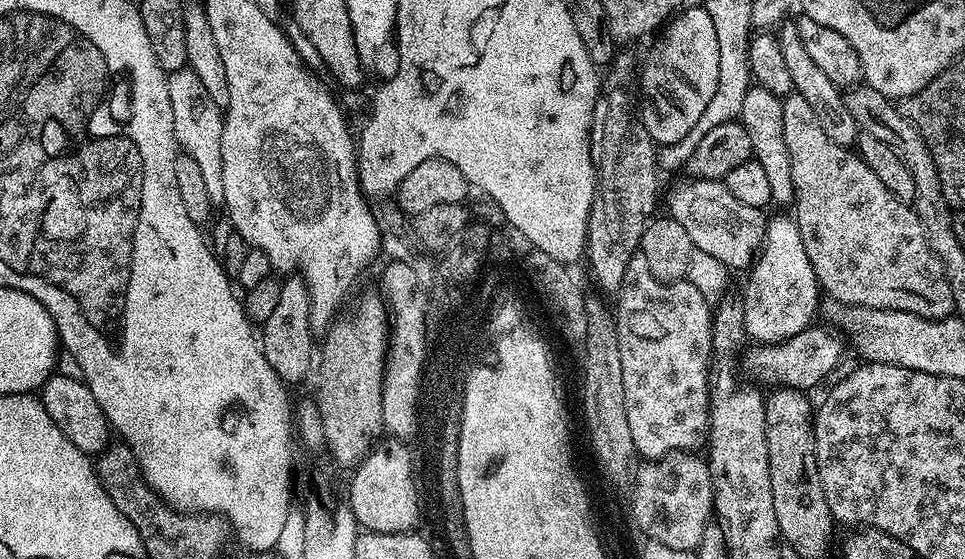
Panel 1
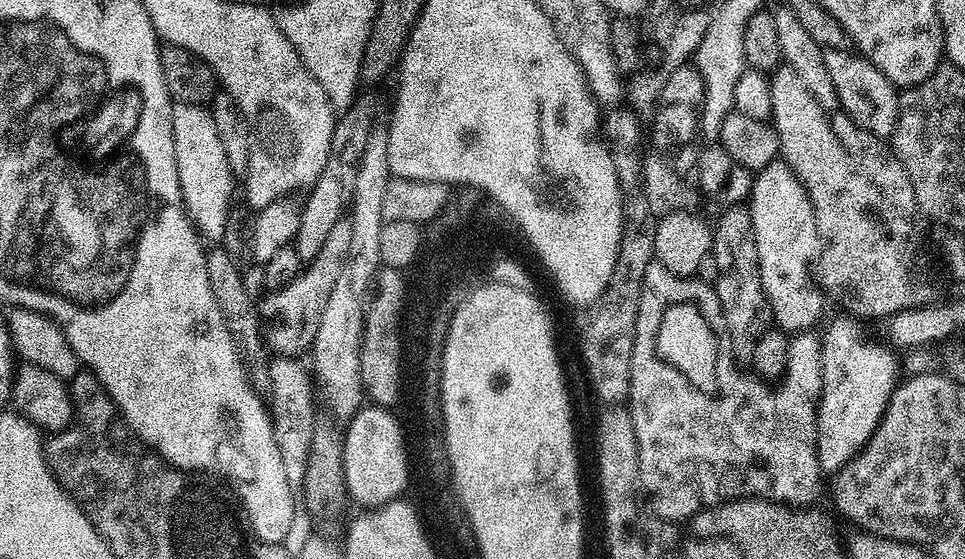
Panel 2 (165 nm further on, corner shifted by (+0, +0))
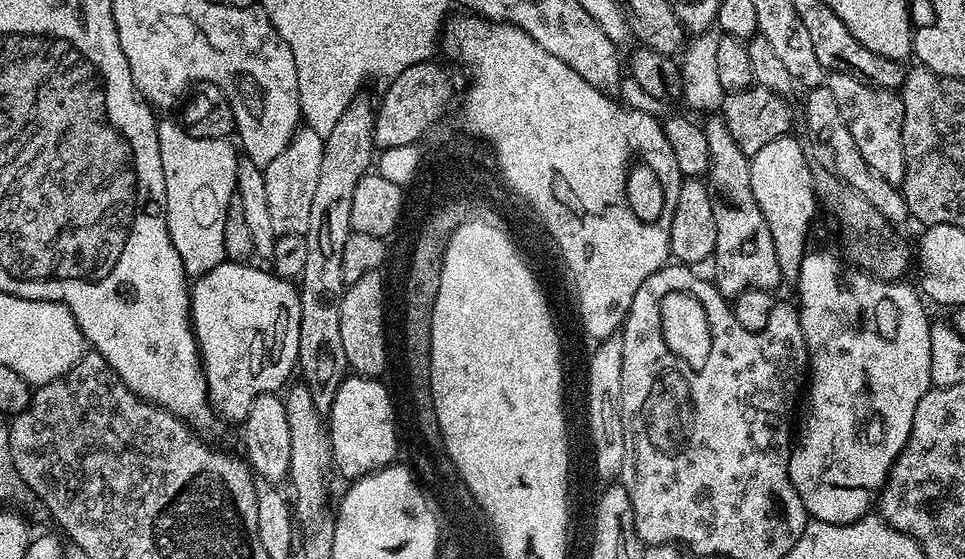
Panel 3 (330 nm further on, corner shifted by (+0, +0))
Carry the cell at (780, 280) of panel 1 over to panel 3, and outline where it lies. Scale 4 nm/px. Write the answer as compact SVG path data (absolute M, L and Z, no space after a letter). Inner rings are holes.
M789 134L774 138L774 142L766 142L766 146L750 158L750 190L754 190L754 202L758 202L766 218L766 226L770 226L780 275L785 281L792 282L800 279L800 267L810 248L808 231L812 228L816 208L818 212L816 187L812 185L813 165L808 164L803 146L794 137Z

